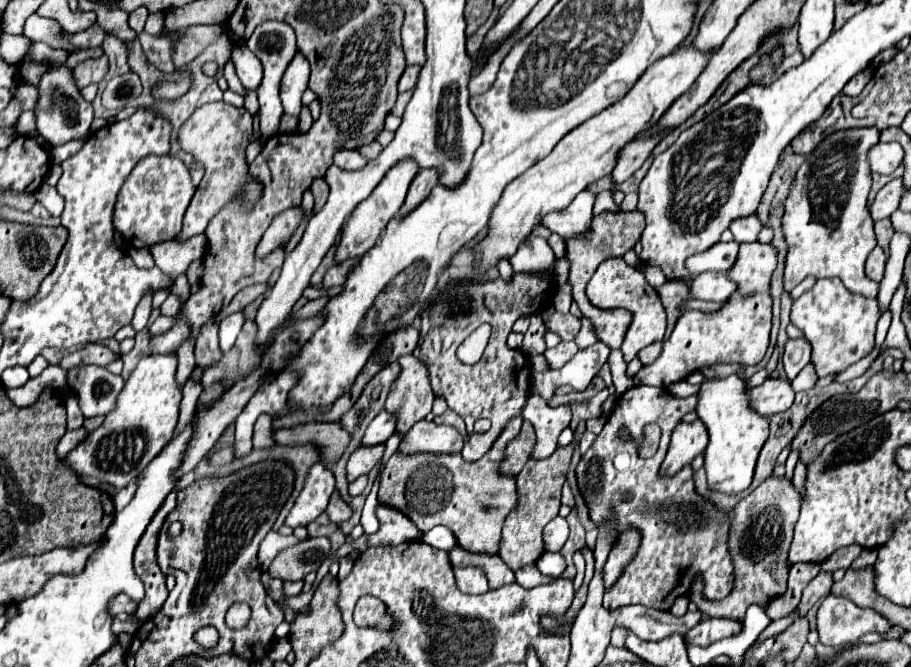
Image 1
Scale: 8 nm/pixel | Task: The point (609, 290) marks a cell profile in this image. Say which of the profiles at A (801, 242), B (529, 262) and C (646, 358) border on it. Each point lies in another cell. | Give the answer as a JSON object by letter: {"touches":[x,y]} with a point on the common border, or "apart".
{"A":"apart","B":"apart","C":{"touches":[647,345]}}

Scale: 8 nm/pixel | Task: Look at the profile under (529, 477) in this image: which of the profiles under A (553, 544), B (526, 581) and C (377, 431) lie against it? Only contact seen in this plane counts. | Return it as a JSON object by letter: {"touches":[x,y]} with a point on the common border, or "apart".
{"A":{"touches":[542,532]},"B":{"touches":[524,566]},"C":"apart"}

